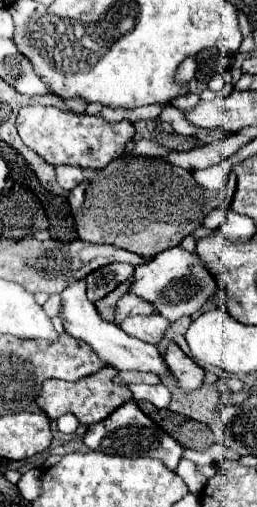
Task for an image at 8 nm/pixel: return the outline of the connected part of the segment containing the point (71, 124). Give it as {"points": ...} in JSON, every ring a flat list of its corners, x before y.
{"points":[[29,105,19,111,17,131,23,143,43,157,49,165,75,165,83,169,101,169,109,161,125,153,127,143,135,135,135,127,129,121,105,123,101,117,75,115,71,111,61,111,57,107]]}

